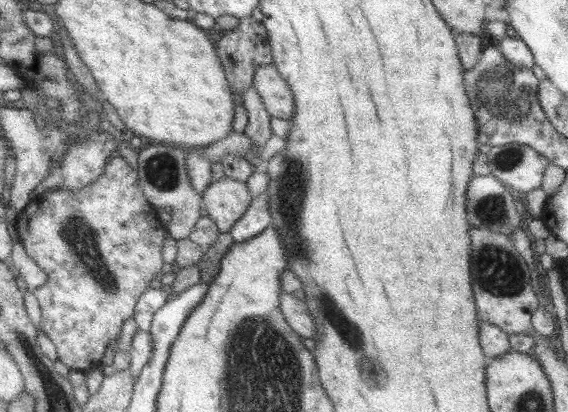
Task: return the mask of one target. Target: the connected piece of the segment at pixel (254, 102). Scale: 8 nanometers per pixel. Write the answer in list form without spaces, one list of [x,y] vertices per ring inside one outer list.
[[[254,84],[244,93],[243,100],[243,106],[248,114],[248,123],[244,133],[254,142],[254,152],[256,154],[252,159],[254,167],[258,170],[263,166],[258,161],[259,156],[265,152],[265,146],[267,146],[269,138],[273,136],[273,132],[271,132],[271,114],[269,114],[266,104]]]

